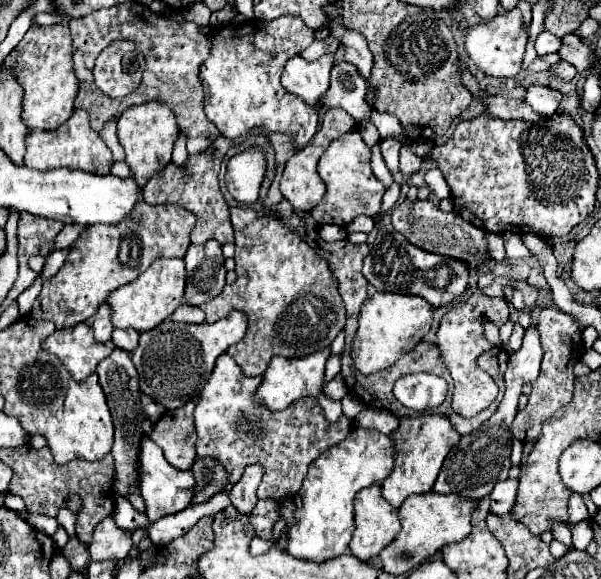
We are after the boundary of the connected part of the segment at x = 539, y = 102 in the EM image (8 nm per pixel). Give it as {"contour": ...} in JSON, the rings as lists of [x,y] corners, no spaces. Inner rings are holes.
{"contour":[[[532,85],[526,91],[526,99],[524,99],[536,113],[542,115],[554,115],[560,107],[562,101],[562,93],[552,89],[552,87],[542,87],[542,85]]]}

